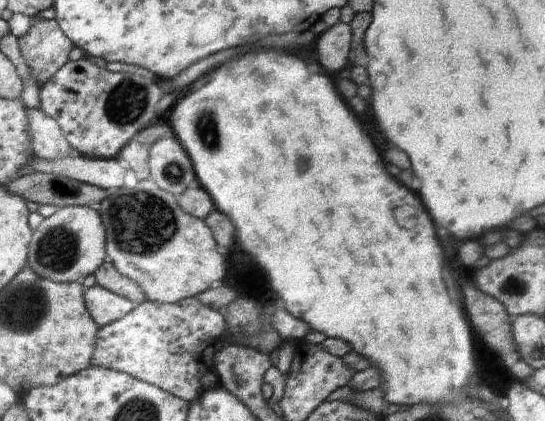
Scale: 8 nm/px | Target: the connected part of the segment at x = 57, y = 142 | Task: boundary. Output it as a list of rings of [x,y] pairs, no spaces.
[[[40,108],[26,111],[34,156],[44,161],[67,157],[71,146],[67,142],[65,132],[53,117],[47,116]]]

